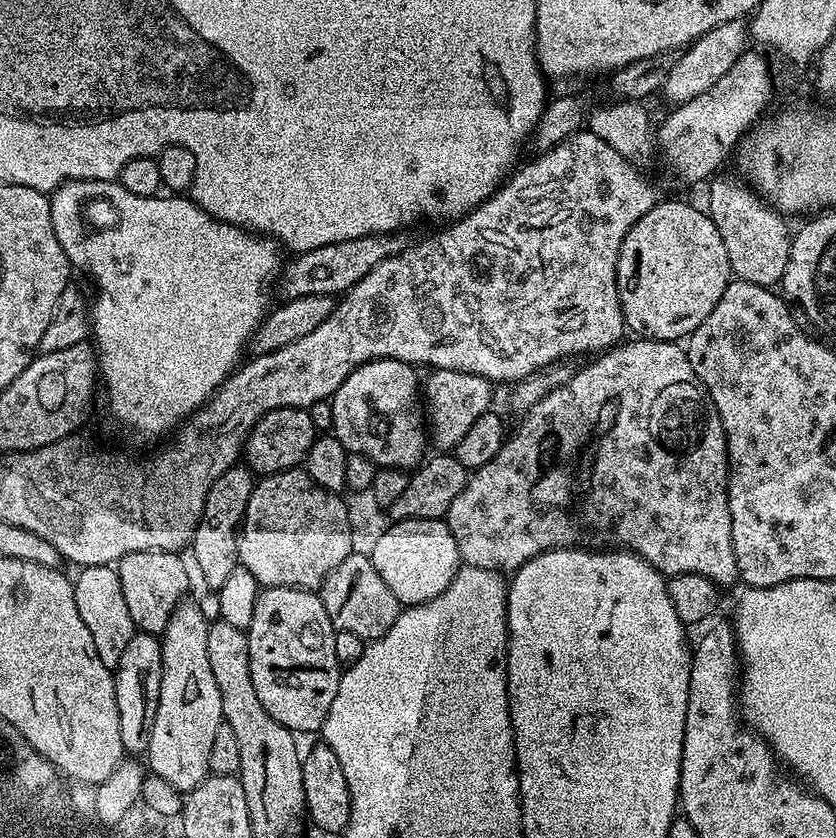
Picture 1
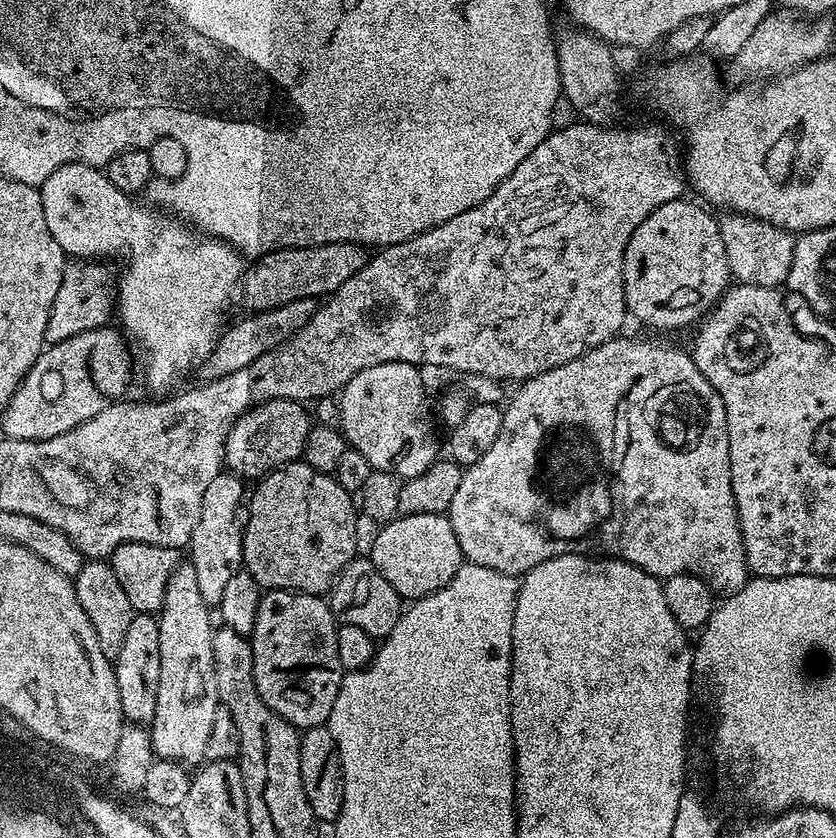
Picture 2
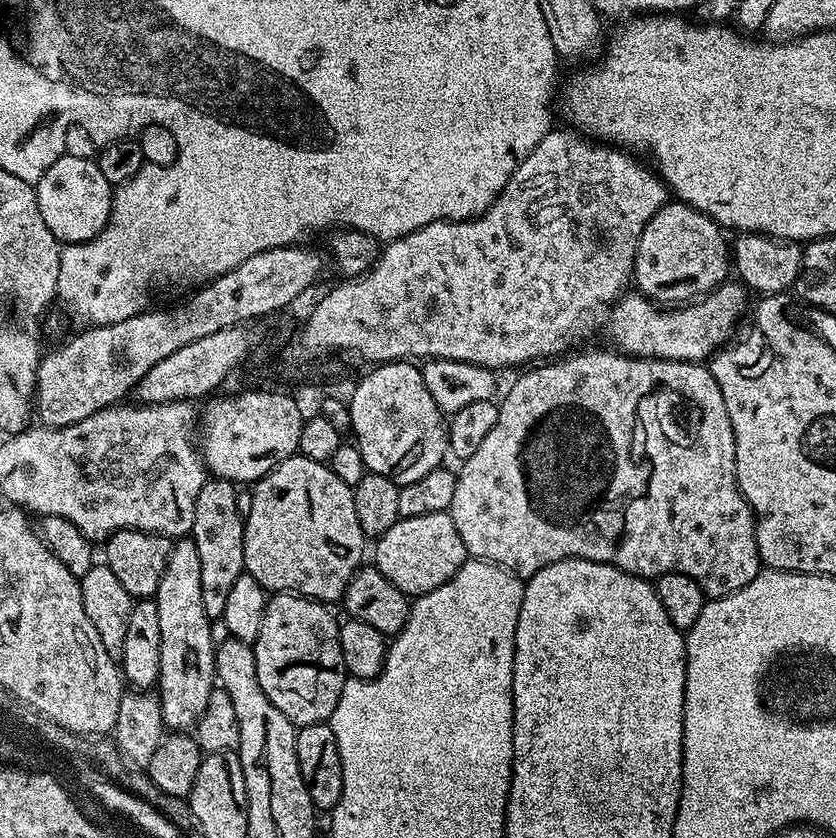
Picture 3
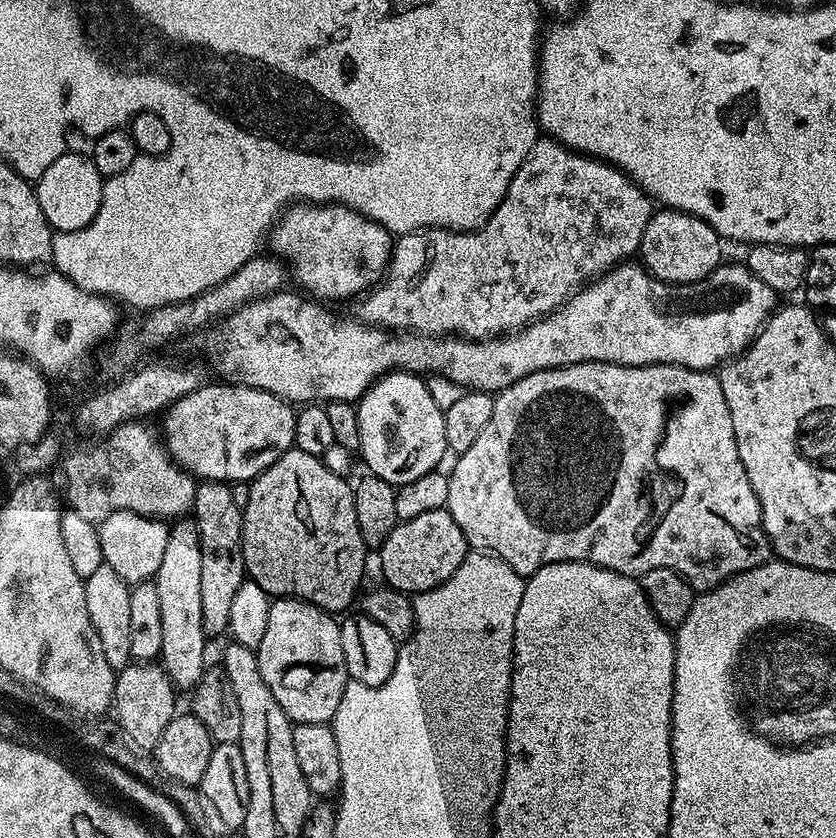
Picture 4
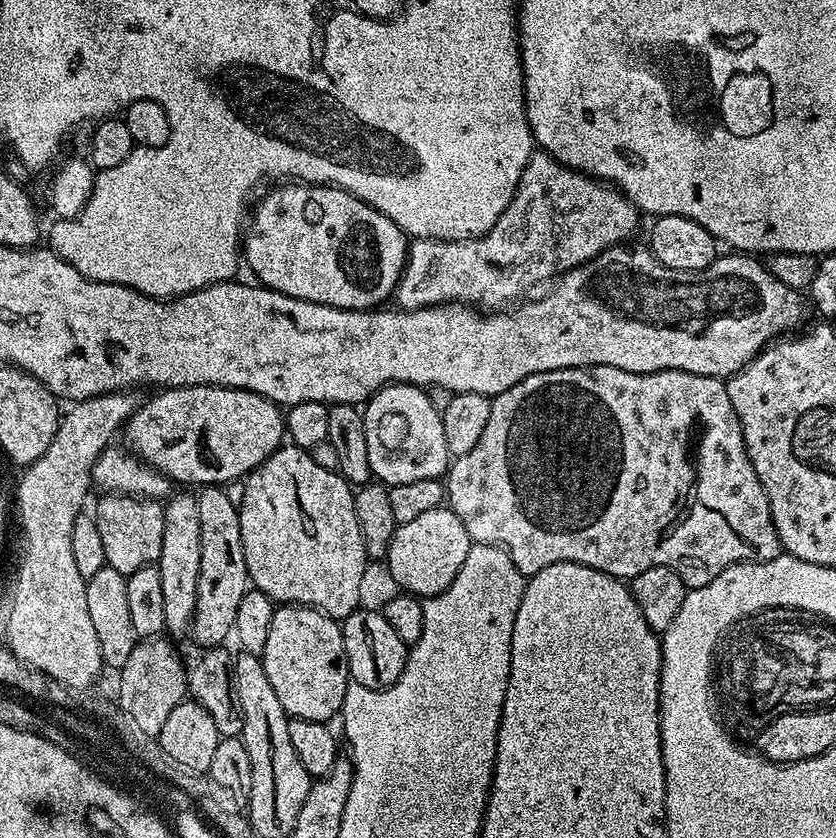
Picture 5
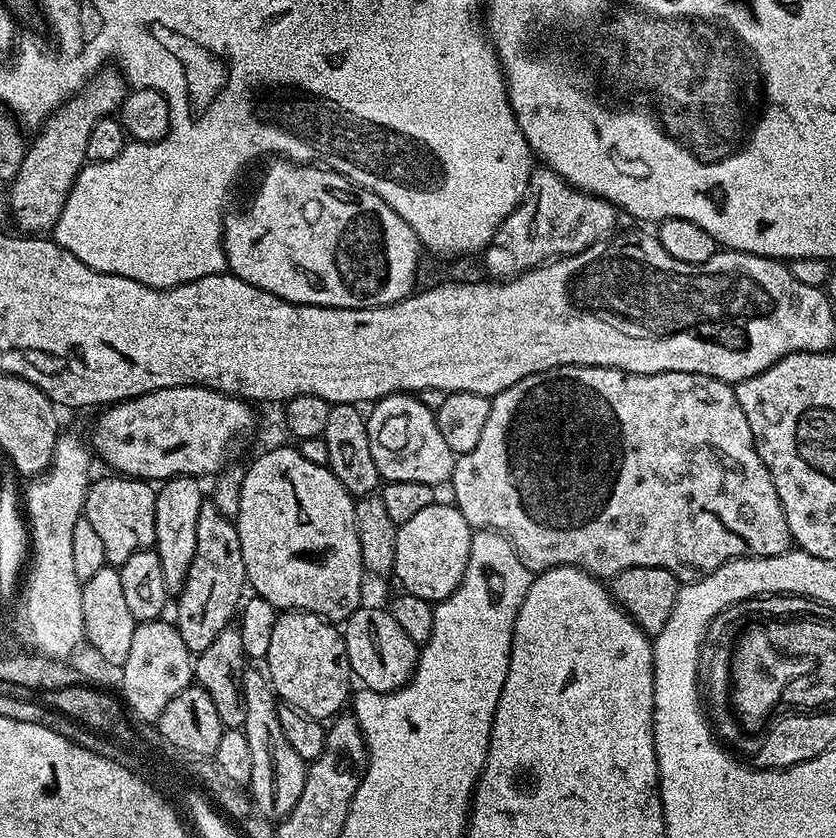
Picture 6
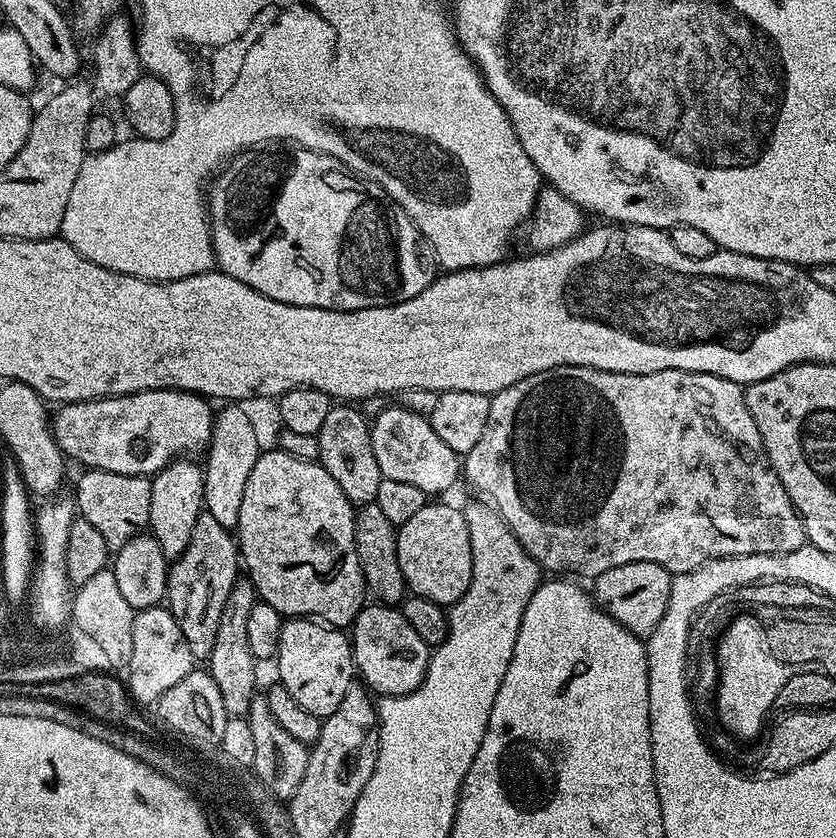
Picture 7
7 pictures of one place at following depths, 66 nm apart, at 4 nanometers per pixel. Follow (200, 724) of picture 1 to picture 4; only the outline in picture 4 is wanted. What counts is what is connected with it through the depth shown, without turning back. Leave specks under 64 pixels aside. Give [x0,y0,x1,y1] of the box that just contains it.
[154,518,204,689]

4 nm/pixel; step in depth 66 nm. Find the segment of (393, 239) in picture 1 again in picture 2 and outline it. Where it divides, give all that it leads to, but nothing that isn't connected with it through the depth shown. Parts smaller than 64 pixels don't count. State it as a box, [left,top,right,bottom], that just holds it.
[238,244,370,313]

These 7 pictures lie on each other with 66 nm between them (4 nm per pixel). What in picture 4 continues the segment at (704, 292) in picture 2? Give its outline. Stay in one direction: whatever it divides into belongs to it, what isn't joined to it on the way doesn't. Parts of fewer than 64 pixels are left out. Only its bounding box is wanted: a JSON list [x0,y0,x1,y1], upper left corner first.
[638,210,722,284]

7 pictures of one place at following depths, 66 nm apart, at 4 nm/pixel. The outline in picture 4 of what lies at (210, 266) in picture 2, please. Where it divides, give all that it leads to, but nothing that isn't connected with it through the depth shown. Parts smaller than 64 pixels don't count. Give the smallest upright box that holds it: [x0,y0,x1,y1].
[34,151,102,232]

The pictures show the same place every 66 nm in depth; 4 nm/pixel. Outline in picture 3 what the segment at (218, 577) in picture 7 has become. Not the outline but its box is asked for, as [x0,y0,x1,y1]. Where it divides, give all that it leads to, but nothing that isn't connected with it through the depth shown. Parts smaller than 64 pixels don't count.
[190,478,244,622]

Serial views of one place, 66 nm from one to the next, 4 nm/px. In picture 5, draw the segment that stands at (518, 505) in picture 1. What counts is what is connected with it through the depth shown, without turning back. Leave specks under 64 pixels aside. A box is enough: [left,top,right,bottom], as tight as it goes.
[446,364,781,588]

